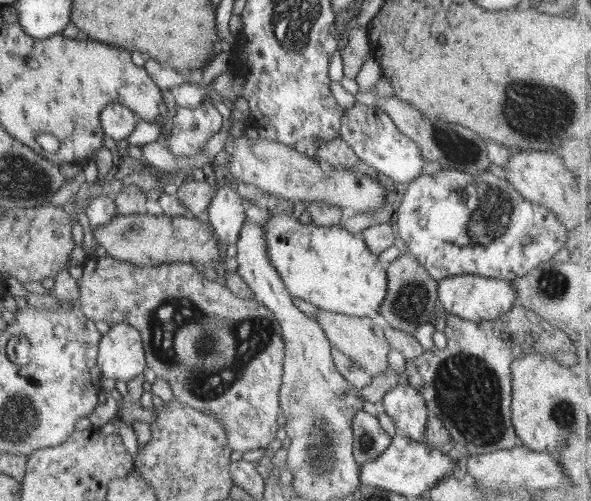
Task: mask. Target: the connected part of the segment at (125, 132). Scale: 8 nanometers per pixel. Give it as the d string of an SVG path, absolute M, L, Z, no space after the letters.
M110 103L100 111L104 134L116 141L128 138L136 128L135 113L121 103Z

